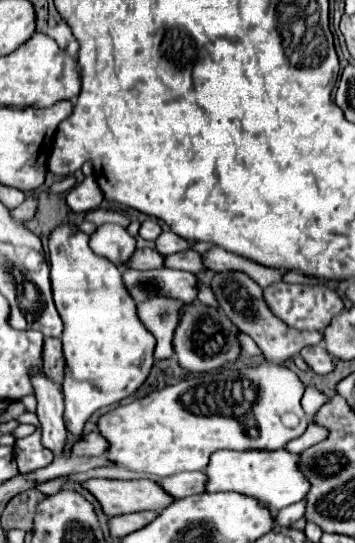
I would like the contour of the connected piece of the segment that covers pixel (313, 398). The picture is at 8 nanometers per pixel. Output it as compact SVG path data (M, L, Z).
M306 388L304 398L302 398L302 408L308 418L312 418L324 402L326 402L326 396L322 396L316 388Z

